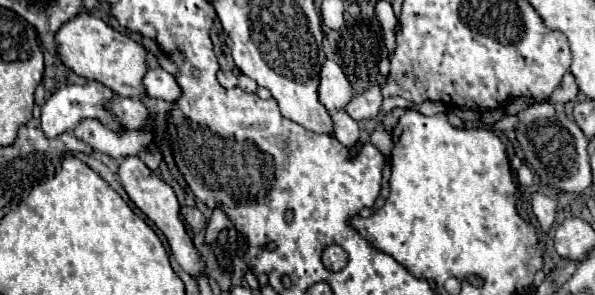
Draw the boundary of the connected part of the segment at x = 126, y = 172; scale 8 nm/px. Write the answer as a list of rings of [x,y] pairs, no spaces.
[[[138,156],[124,158],[124,162],[118,168],[118,178],[120,178],[126,194],[130,196],[130,200],[162,230],[162,234],[170,242],[170,250],[172,250],[172,256],[176,258],[176,262],[188,274],[192,274],[192,276],[196,276],[200,270],[204,270],[204,260],[198,254],[198,250],[194,248],[194,244],[192,244],[190,236],[186,234],[186,228],[184,228],[184,224],[180,220],[180,206],[178,206],[178,200],[176,200],[174,190],[166,182],[162,182],[160,178],[156,178]]]

